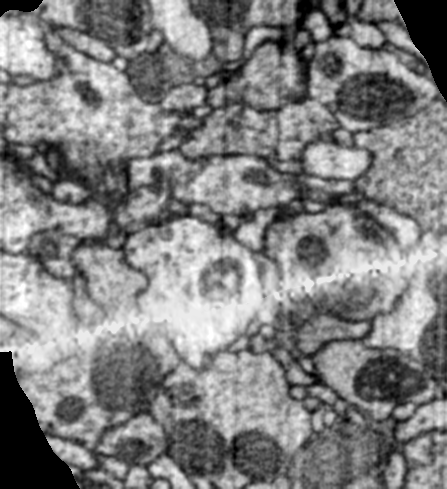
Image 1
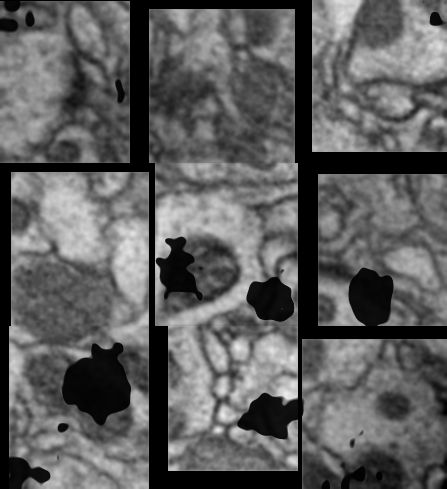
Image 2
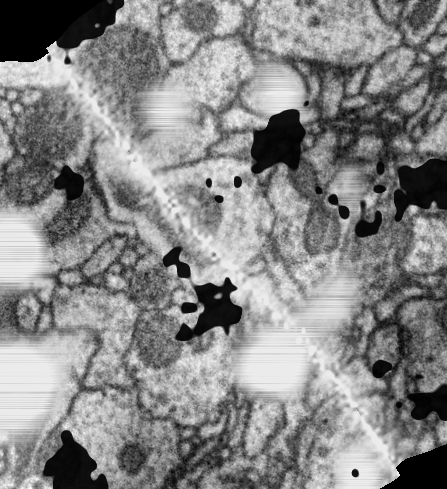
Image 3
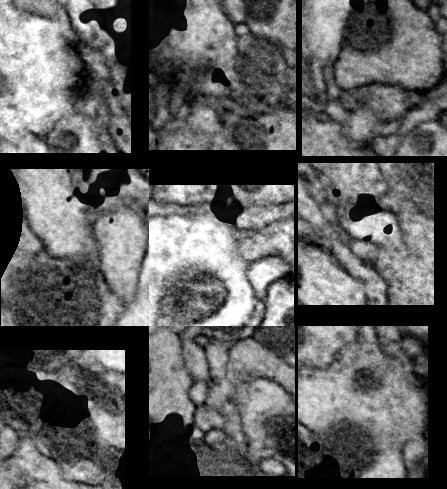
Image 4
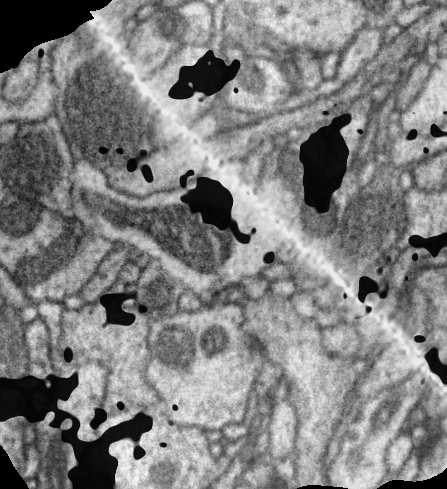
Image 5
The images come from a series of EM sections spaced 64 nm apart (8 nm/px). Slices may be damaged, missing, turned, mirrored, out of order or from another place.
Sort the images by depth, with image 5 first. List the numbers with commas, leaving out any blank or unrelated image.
5, 3, 2, 4, 1

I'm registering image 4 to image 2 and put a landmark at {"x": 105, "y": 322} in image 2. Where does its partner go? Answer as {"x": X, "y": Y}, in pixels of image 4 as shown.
{"x": 95, "y": 320}

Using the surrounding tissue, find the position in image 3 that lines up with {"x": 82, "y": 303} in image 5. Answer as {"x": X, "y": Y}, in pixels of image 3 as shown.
{"x": 76, "y": 281}

